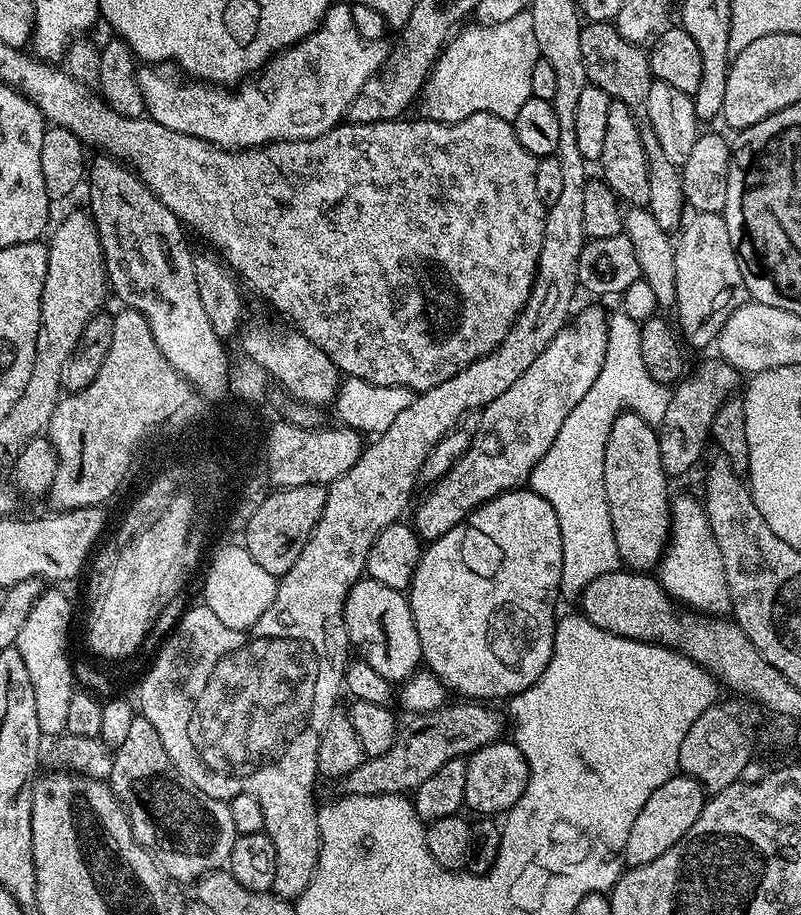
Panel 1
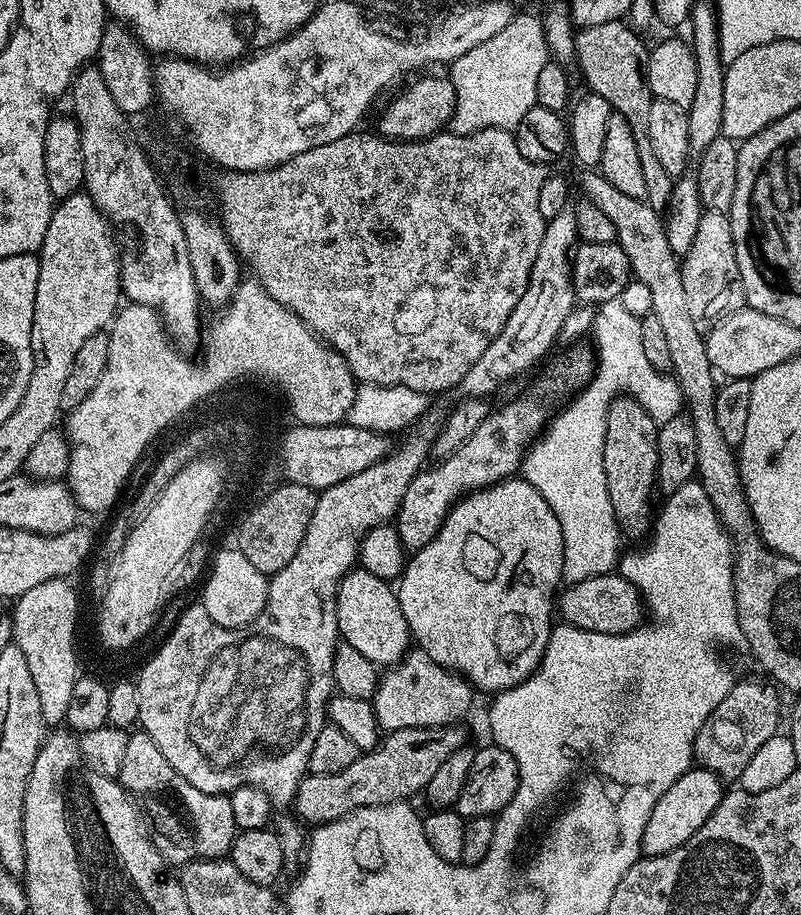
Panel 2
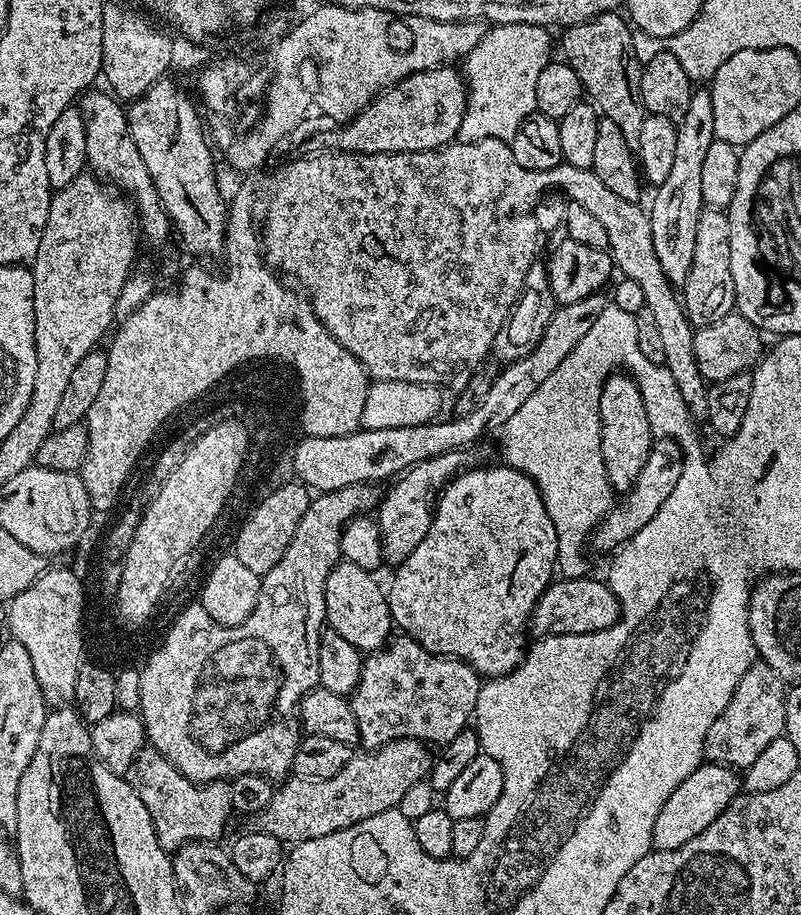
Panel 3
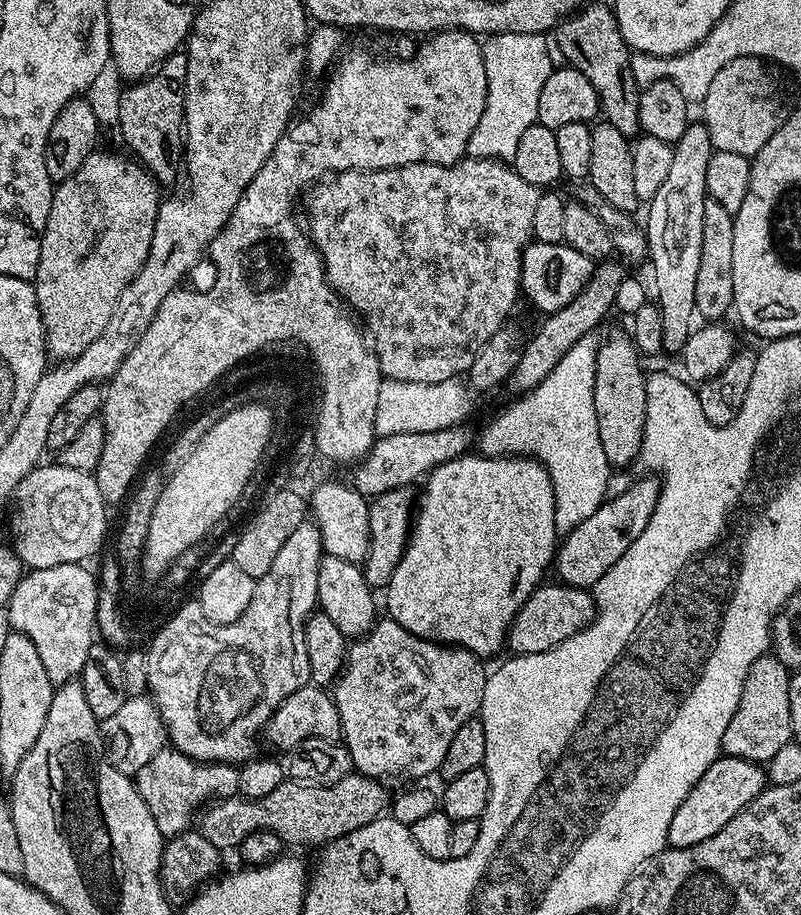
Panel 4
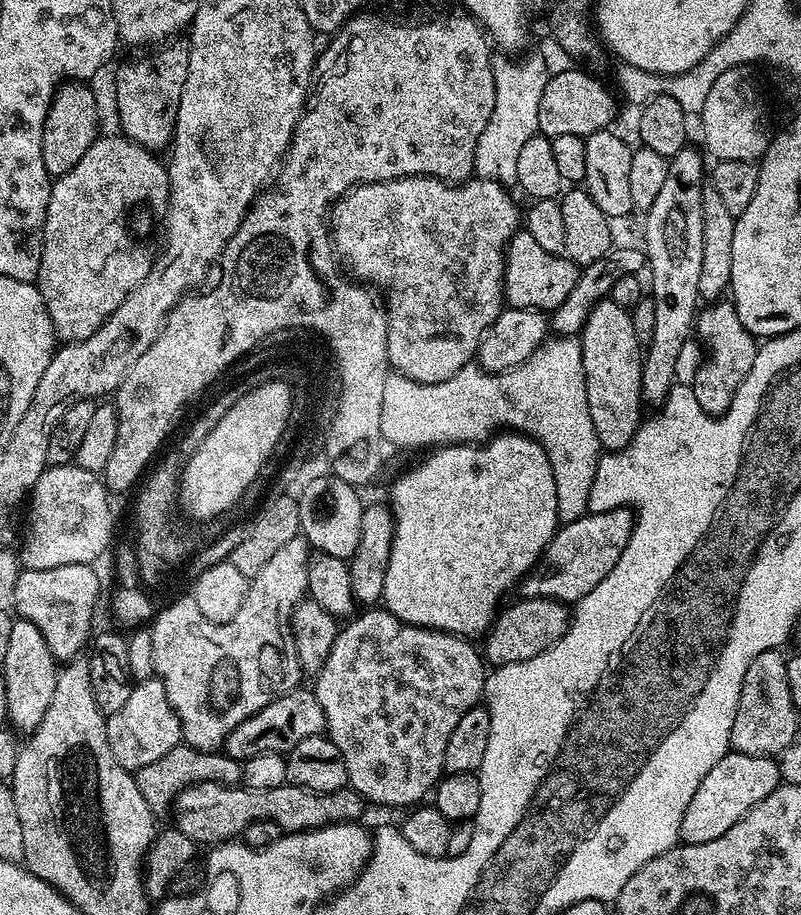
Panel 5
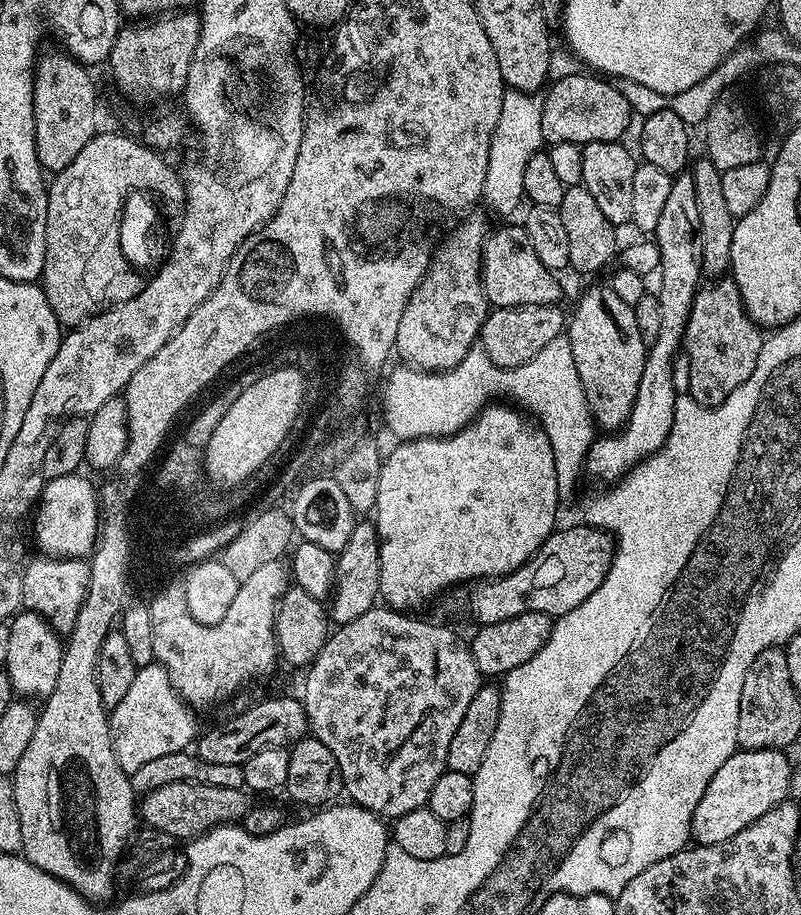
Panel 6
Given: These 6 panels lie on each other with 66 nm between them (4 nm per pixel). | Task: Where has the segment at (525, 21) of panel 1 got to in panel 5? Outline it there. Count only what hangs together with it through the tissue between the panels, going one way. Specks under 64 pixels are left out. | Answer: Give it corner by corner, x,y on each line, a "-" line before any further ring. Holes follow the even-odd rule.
528,56
525,60
496,58
493,59
492,69
496,91
494,114
490,114
490,122
486,122
486,130
482,130
482,136
478,138
472,166
477,177
498,180
508,186
518,174
518,153
522,146
526,146
526,142
539,133
538,102
542,99
542,90
546,90
550,69
540,56

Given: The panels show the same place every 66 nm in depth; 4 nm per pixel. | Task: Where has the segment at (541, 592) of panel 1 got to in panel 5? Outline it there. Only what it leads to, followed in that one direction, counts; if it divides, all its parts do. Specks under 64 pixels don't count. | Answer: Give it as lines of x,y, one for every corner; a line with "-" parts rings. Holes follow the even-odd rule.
511,430
493,435
487,442
465,442
451,446
440,446
429,451
425,460
420,460
409,472
404,472
392,484
392,549
384,575
382,604
385,604
404,626
414,628
433,628
435,632
448,632
452,636
480,638
492,626
501,607
500,599
508,591
515,589
520,581
535,568
540,555
552,540
558,525
561,523
558,514
558,490
554,490
554,470
546,450
532,437

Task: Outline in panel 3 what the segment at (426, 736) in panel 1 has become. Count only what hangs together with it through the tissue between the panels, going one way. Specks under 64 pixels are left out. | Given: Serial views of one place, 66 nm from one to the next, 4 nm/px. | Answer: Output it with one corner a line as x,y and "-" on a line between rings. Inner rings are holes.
395,740
389,744
384,744
380,748
361,751
334,774
334,778
322,778
321,780
311,780
305,776
293,775
285,779
273,791
270,798
270,806
262,810
254,818
254,828
257,832
274,834
285,846
295,846
302,842
310,842
314,838
322,838
322,834
334,834
334,830
346,830
362,818
374,818
374,814
382,814
386,810
403,805
404,795
419,782
431,773
434,763
434,756
429,745
419,740

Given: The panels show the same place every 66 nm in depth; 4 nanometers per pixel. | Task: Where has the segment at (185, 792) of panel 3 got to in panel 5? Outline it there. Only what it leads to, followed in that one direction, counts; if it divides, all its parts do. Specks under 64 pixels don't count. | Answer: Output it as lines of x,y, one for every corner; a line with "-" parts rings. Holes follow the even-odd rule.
181,742
177,748
170,750
170,754
162,754
158,762
150,762
150,766
135,769
134,775
138,790
142,790
142,798
146,798
152,813
161,814
167,813
179,792
192,784
215,780
218,784
239,785
242,780
242,764
224,755
223,751
203,752

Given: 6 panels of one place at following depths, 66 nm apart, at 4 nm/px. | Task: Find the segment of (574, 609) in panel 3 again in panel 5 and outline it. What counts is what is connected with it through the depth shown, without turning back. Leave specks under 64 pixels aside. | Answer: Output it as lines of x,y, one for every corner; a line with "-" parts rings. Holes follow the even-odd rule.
529,596
517,599
517,601
517,604
510,605
508,609
505,607
497,615
482,640
482,655
485,661
497,668
506,666
510,662
526,662
538,654
542,654
550,646
554,646
554,642
558,642
564,637
570,623
569,605
562,604
558,600
551,600
545,596

